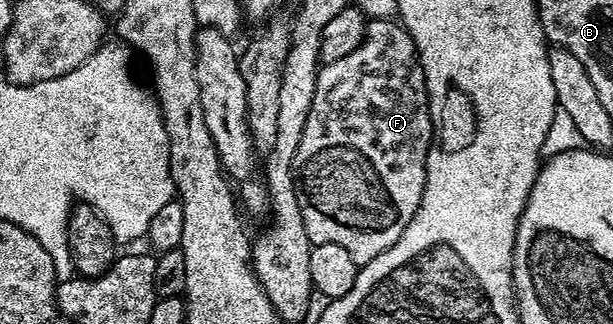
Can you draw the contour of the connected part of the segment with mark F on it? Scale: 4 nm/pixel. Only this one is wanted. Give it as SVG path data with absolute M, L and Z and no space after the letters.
M370 19L366 22L366 34L360 43L360 47L356 47L356 51L352 51L352 55L344 55L344 59L336 59L336 63L328 63L322 65L318 70L318 78L316 79L316 95L312 95L312 111L308 111L308 123L304 123L304 135L300 135L300 147L296 147L296 159L294 160L294 186L296 187L296 195L300 203L300 215L304 219L304 231L308 231L308 239L311 246L320 243L336 243L339 247L344 247L344 251L348 251L348 255L352 255L359 267L368 264L372 259L376 259L376 255L380 255L384 251L388 251L388 247L392 247L392 243L396 243L396 239L400 239L400 235L404 235L404 227L408 227L408 223L412 223L412 215L416 215L416 211L422 202L424 195L424 183L426 182L426 160L428 159L428 151L430 143L434 140L434 124L430 118L430 104L428 103L428 91L426 90L426 80L424 79L424 71L422 64L418 58L418 48L412 39L412 35L408 35L408 31L402 24L394 19Z

